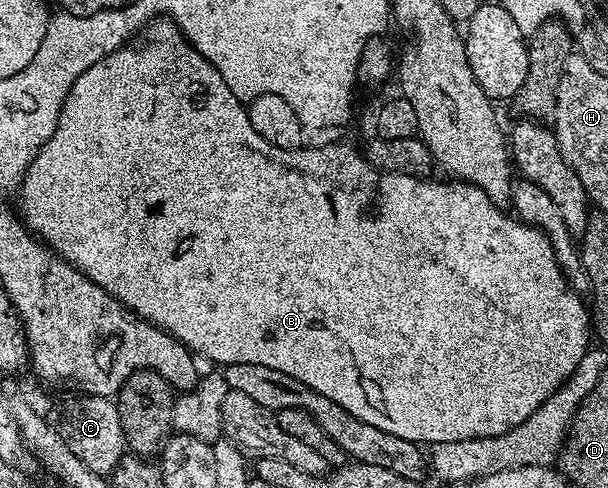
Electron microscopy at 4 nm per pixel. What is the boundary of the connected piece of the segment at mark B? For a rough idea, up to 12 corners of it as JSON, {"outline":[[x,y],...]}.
{"outline":[[167,18],[76,79],[33,236],[216,366],[421,446],[590,312],[463,180],[283,148]]}

